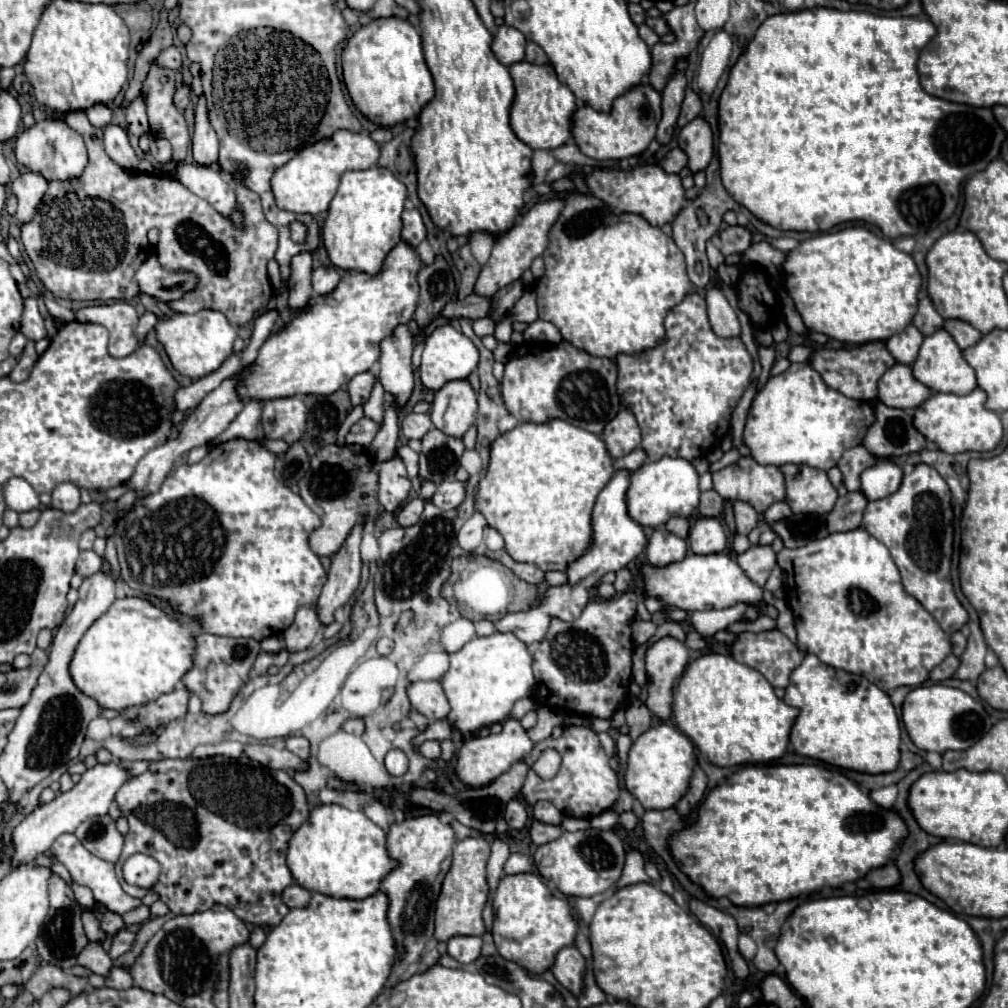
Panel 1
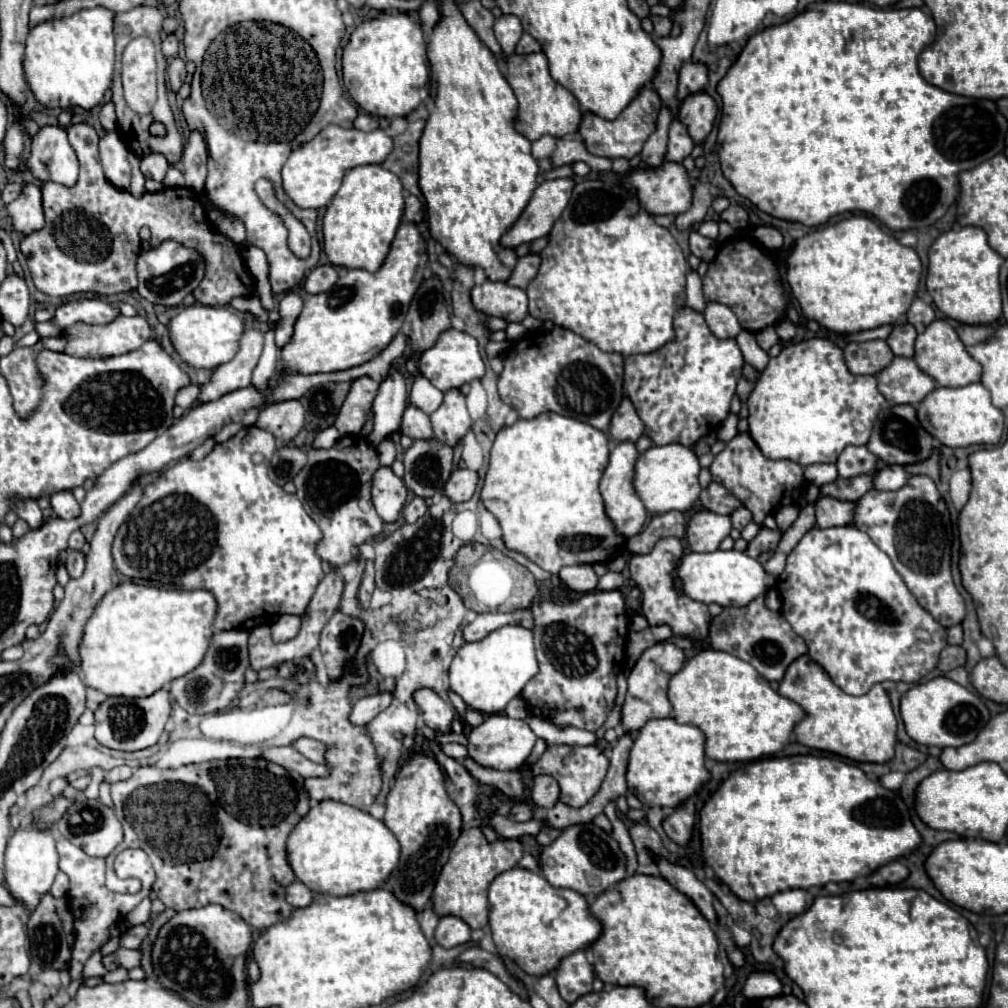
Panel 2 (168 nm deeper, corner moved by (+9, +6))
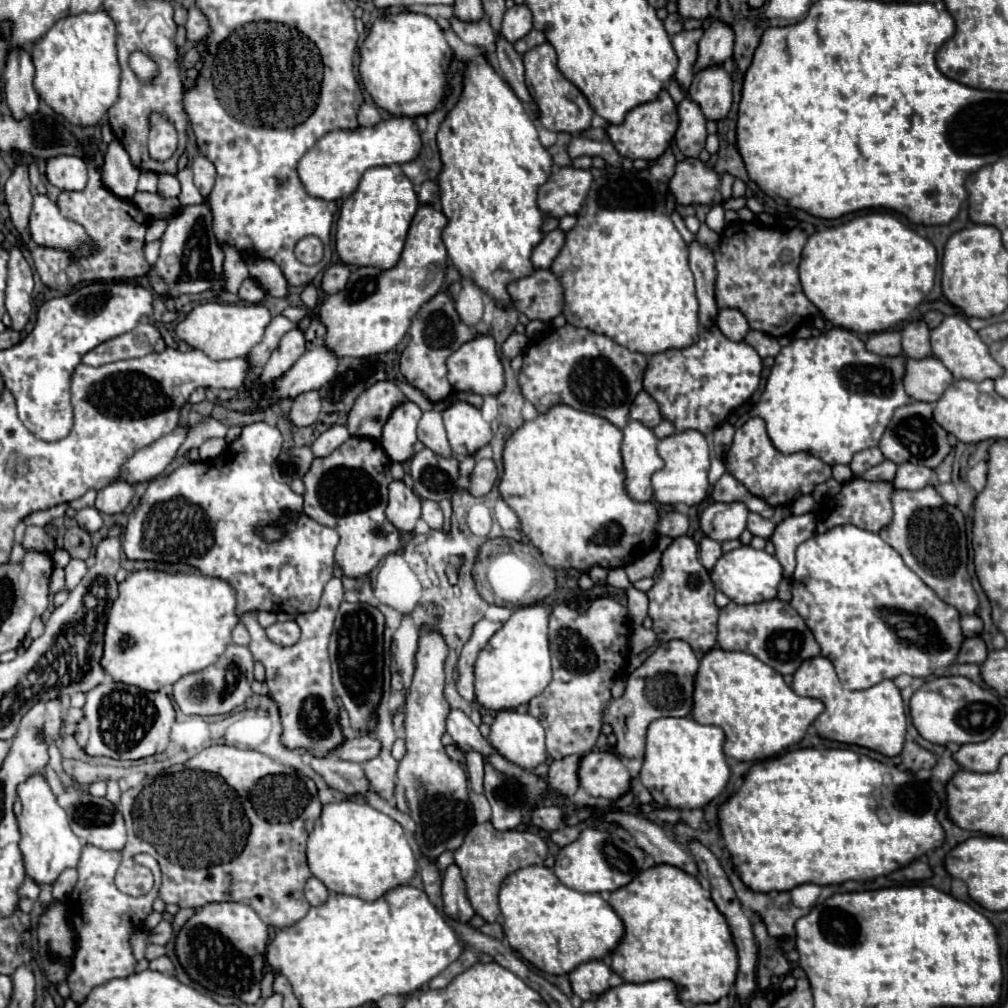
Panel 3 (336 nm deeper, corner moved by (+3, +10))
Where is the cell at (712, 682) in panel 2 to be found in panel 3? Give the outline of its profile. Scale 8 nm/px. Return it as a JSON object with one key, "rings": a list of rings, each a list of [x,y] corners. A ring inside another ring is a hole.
{"rings":[[[711,649],[703,655],[699,663],[699,673],[695,673],[695,697],[691,717],[703,725],[717,725],[725,731],[725,745],[723,751],[727,757],[737,761],[759,761],[770,759],[781,753],[793,743],[799,743],[807,731],[807,727],[815,721],[815,717],[823,711],[823,703],[811,697],[799,697],[793,689],[783,681],[783,677],[759,661],[757,657],[741,651],[725,651],[725,649]]]}

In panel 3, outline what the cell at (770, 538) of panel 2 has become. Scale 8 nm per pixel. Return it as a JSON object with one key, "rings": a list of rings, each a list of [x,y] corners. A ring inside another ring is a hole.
{"rings":[[[791,515],[783,519],[775,533],[771,535],[771,543],[775,547],[775,557],[783,565],[784,577],[790,579],[795,569],[795,549],[815,535],[815,517],[813,515]]]}

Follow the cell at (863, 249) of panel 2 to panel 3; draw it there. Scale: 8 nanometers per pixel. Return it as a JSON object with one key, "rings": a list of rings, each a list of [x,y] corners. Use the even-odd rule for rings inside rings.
{"rings":[[[869,212],[843,225],[813,233],[803,247],[799,279],[809,301],[817,305],[817,309],[833,325],[855,333],[879,333],[911,317],[915,307],[925,299],[925,295],[933,287],[935,265],[937,265],[935,247],[925,237],[905,227],[899,219],[895,219],[888,212]]]}

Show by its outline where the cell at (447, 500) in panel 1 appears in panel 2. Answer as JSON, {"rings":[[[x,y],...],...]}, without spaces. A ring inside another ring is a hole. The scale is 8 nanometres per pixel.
{"rings":[[[457,469],[453,471],[453,477],[449,477],[449,481],[445,483],[445,493],[455,503],[469,501],[477,489],[477,481],[479,481],[477,471]]]}

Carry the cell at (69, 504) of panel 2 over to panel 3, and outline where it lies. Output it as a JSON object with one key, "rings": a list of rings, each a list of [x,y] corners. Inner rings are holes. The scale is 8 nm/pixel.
{"rings":[[[83,507],[83,509],[79,509],[77,515],[75,515],[75,521],[85,531],[97,531],[103,525],[103,519],[101,519],[101,515],[99,515],[99,511],[95,507]]]}

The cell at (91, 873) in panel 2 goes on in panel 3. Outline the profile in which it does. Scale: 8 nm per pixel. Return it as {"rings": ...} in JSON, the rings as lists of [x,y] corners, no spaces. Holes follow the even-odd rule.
{"rings":[[[93,845],[83,847],[81,859],[77,863],[79,881],[71,893],[71,899],[67,901],[69,921],[77,933],[77,951],[73,957],[73,969],[67,977],[67,983],[71,987],[71,997],[77,1003],[83,1003],[93,987],[103,985],[115,977],[127,977],[133,973],[137,961],[129,945],[129,935],[151,913],[151,903],[159,893],[161,871],[159,863],[151,855],[145,855],[145,867],[153,871],[155,887],[141,897],[125,895],[115,887],[113,877],[119,863],[121,863],[119,851],[103,851]]]}

